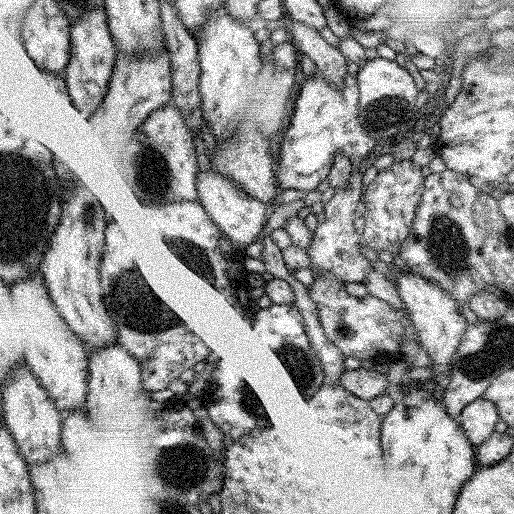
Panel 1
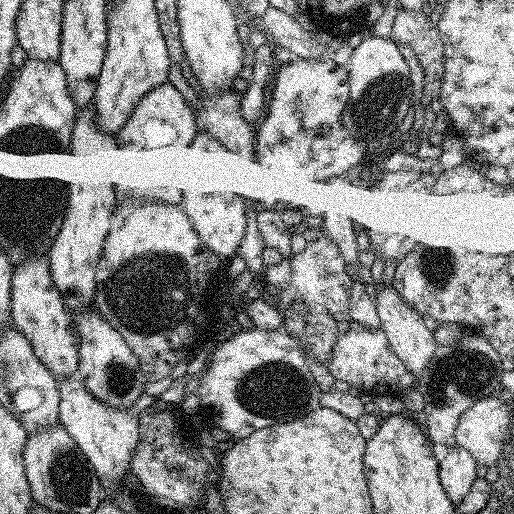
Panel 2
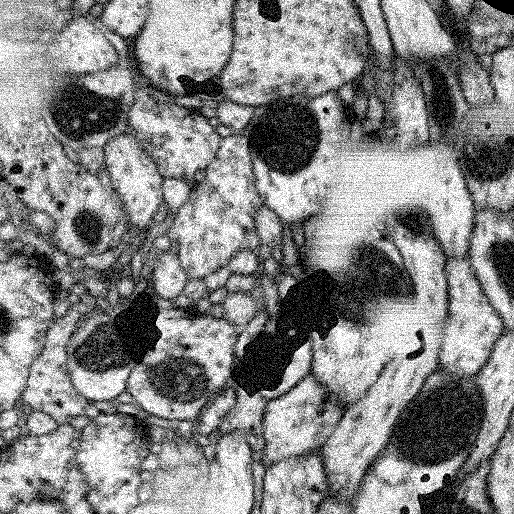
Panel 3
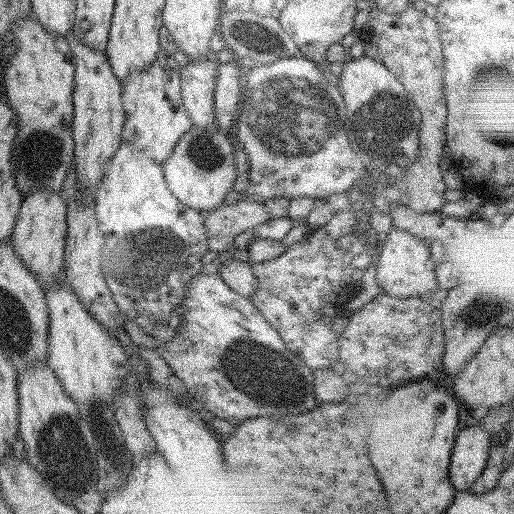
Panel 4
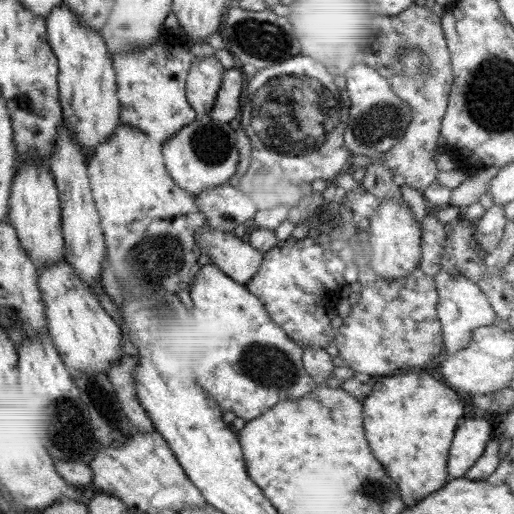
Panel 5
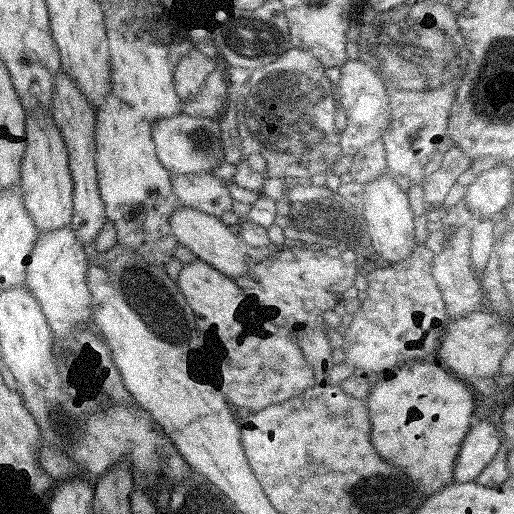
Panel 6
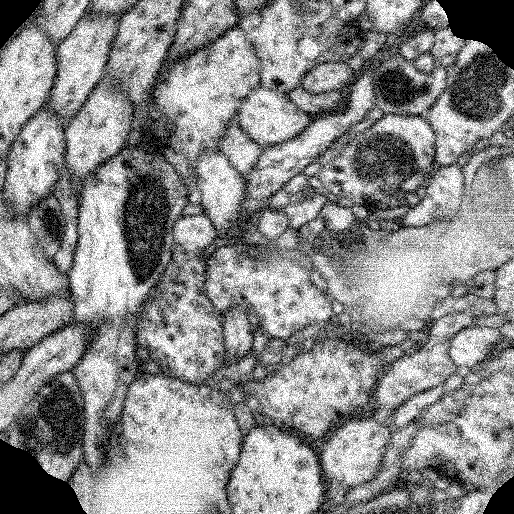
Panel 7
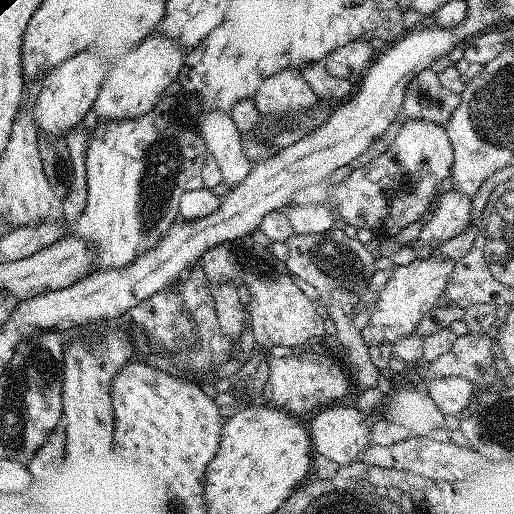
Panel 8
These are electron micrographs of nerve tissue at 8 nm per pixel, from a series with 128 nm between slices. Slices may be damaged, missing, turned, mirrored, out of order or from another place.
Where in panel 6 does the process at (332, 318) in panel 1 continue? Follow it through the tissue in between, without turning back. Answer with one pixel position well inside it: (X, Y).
(404, 312)

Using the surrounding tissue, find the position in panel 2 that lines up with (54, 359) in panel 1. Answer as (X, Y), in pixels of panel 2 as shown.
(54, 354)

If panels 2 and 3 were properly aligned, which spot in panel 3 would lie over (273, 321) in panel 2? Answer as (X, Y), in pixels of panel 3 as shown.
(261, 207)

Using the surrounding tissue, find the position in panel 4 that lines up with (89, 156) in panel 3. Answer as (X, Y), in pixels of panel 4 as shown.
(464, 287)

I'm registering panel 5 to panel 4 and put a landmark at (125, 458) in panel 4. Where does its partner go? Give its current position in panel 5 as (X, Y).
(135, 450)

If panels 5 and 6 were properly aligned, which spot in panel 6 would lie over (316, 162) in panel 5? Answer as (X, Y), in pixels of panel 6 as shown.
(308, 167)

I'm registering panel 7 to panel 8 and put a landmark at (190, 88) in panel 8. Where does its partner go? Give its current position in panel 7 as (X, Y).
(165, 99)

